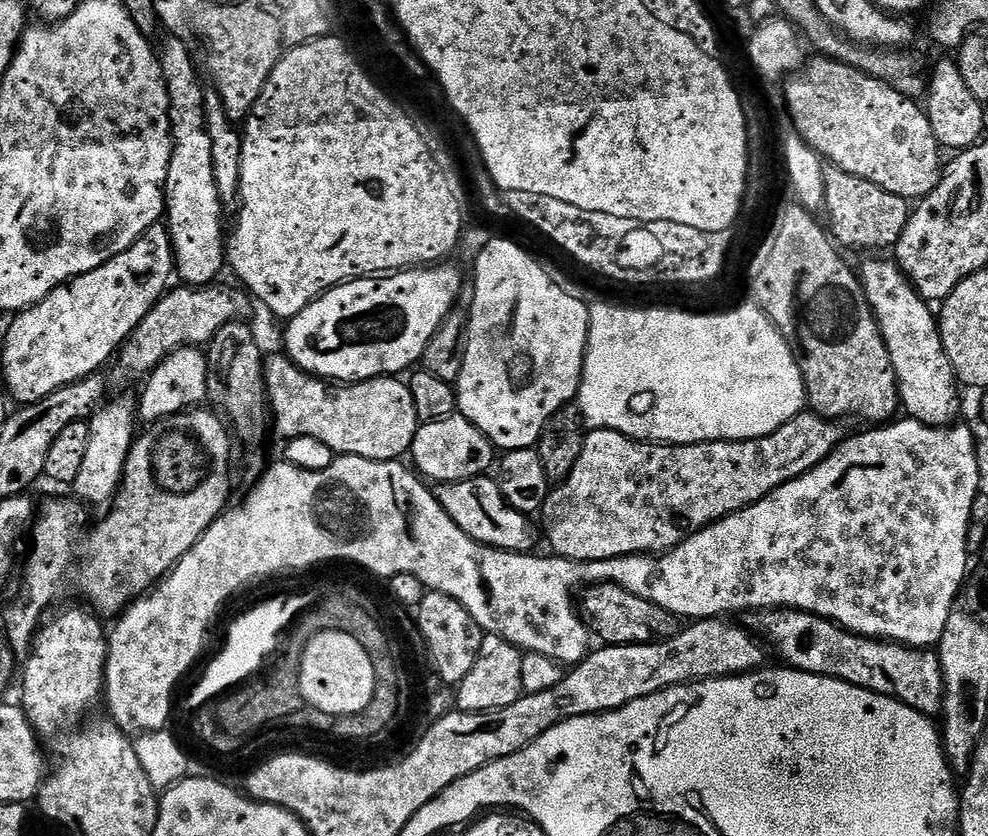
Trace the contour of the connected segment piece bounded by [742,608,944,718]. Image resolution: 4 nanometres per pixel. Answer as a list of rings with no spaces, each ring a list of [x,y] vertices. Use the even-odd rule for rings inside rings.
[[[764,608],[761,612],[745,612],[743,627],[772,644],[780,651],[785,665],[835,680],[845,680],[859,688],[892,696],[923,716],[939,717],[944,702],[944,675],[935,651],[892,644],[889,640],[871,640],[847,632],[833,620],[799,612],[793,608]]]

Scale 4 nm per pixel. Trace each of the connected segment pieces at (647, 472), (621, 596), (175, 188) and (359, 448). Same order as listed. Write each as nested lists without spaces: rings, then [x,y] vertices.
[[[805,410],[794,418],[790,418],[790,422],[786,422],[778,430],[760,436],[756,440],[707,440],[701,444],[661,444],[647,440],[634,440],[631,436],[624,436],[614,430],[593,428],[585,435],[582,454],[578,458],[574,470],[570,470],[570,474],[564,479],[564,483],[555,485],[549,491],[542,509],[542,517],[544,516],[543,535],[544,532],[548,535],[548,544],[552,547],[549,549],[555,555],[564,556],[568,560],[609,560],[623,556],[646,556],[668,552],[671,548],[677,548],[687,536],[701,532],[703,528],[709,528],[714,522],[718,522],[722,518],[766,498],[766,494],[778,490],[778,486],[814,470],[814,466],[821,464],[846,438],[844,426],[839,420],[825,420],[824,417],[816,415],[811,410]]]
[[[593,584],[583,589],[582,595],[578,600],[578,611],[585,624],[589,629],[603,642],[605,645],[621,644],[622,646],[630,646],[631,644],[659,644],[662,640],[669,640],[679,634],[682,627],[681,617],[675,616],[670,610],[666,610],[662,606],[658,606],[653,600],[646,598],[638,598],[638,594],[630,594],[630,590],[626,590],[617,584]]]
[[[169,35],[164,44],[164,52],[159,53],[160,65],[164,70],[164,81],[170,98],[172,111],[172,157],[166,180],[166,227],[172,236],[172,252],[176,255],[175,275],[180,276],[185,285],[202,288],[213,283],[212,280],[226,268],[226,228],[224,232],[225,201],[220,199],[214,178],[214,154],[208,133],[208,119],[204,109],[206,88],[200,85],[192,52],[184,45],[181,37]]]
[[[280,354],[280,356],[269,355],[264,362],[264,386],[268,393],[268,402],[270,405],[271,415],[274,417],[274,432],[280,436],[284,436],[285,441],[293,440],[299,436],[306,438],[318,438],[318,442],[326,442],[326,446],[330,446],[330,450],[334,454],[342,456],[357,456],[358,458],[366,458],[367,460],[394,460],[399,461],[400,456],[411,449],[414,438],[416,437],[416,430],[418,421],[416,419],[416,411],[414,410],[414,398],[412,391],[408,389],[407,383],[403,379],[393,378],[391,376],[380,376],[376,380],[359,380],[357,384],[340,384],[337,386],[335,383],[327,380],[319,379],[311,376],[310,373],[304,372],[295,364],[294,361],[289,360],[287,355]]]

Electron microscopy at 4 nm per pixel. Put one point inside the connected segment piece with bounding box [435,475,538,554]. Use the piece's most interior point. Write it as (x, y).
(477, 506)

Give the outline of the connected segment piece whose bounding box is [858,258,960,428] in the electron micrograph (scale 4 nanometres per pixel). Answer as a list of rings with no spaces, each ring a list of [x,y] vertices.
[[[880,258],[865,259],[868,261],[858,268],[858,275],[896,371],[903,411],[908,411],[905,413],[911,419],[929,424],[931,428],[949,427],[955,421],[952,419],[960,408],[960,400],[956,397],[956,372],[942,346],[937,313],[928,309],[931,308],[929,301],[916,291],[900,271],[899,264],[891,259],[876,259]]]

